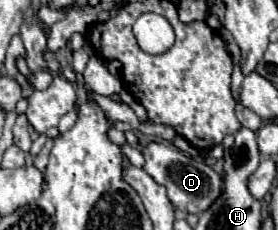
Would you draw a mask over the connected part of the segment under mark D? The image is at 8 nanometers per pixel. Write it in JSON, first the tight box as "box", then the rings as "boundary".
{"box":[143,140,223,214],"boundary":[[[159,140],[159,142],[149,142],[147,146],[143,146],[143,158],[145,158],[145,164],[143,164],[143,170],[157,182],[157,184],[163,184],[165,190],[167,190],[167,196],[171,200],[171,204],[175,208],[181,208],[181,210],[187,210],[189,214],[199,214],[203,210],[207,210],[217,198],[219,198],[219,192],[223,188],[223,178],[213,170],[209,168],[207,164],[203,162],[197,162],[189,156],[185,156],[179,148],[175,148],[169,140]]]}

